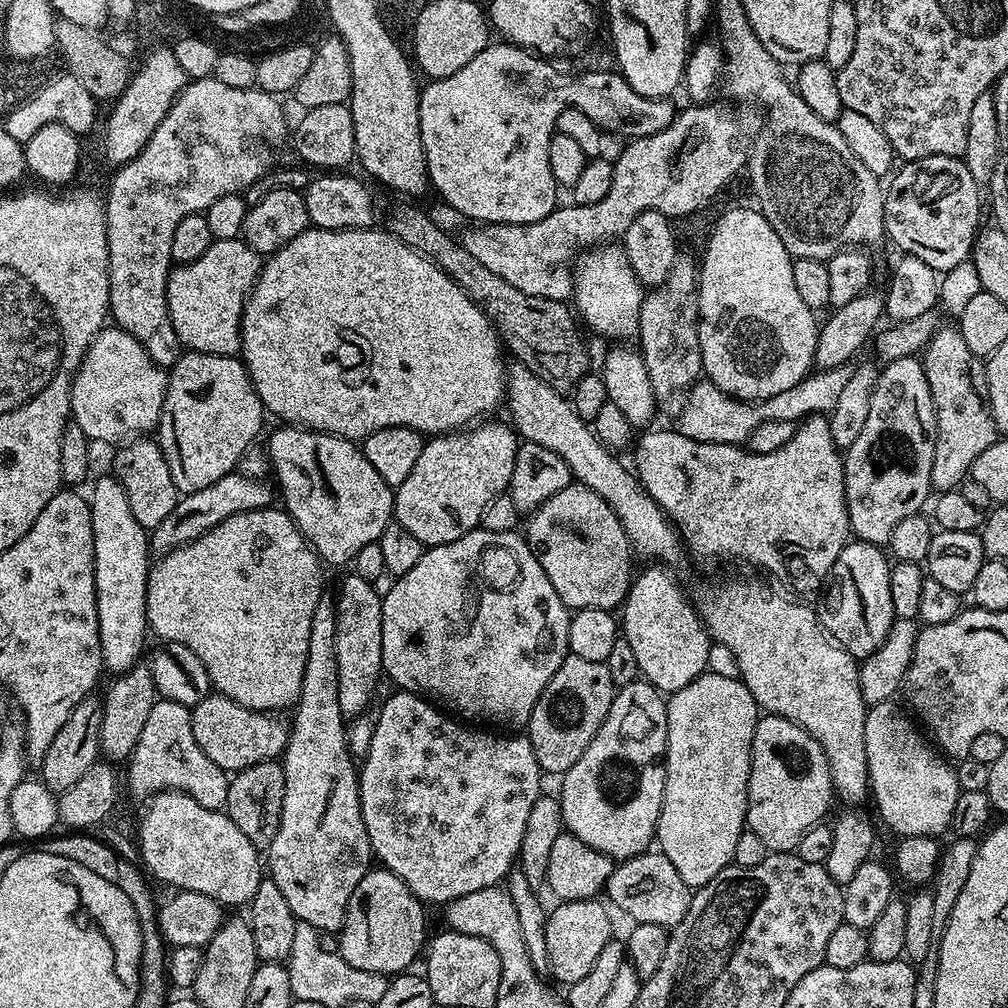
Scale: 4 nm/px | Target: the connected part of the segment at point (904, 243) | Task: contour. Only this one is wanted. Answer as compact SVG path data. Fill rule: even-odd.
M932 155L930 158L912 160L891 177L891 184L885 191L884 227L885 233L905 255L921 258L932 269L946 273L962 261L969 259L973 251L980 226L980 185L970 174L961 157Z

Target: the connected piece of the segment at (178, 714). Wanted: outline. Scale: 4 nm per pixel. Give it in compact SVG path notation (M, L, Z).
M157 699L156 705L150 710L150 718L146 718L146 727L142 729L142 738L138 738L138 746L132 751L127 761L128 784L136 796L151 798L158 792L186 792L194 797L199 804L207 808L223 809L228 803L229 773L223 772L206 754L202 754L202 746L194 742L194 726L192 725L192 713L189 708L178 702Z

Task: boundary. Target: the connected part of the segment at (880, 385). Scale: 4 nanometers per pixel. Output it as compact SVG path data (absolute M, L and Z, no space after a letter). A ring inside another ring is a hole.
M916 356L902 357L897 360L885 363L879 369L876 385L874 386L874 394L870 398L870 414L866 418L866 426L862 426L862 434L858 434L858 438L854 438L854 442L843 453L844 458L844 485L846 486L846 506L848 507L848 526L851 535L858 540L865 540L868 544L887 545L890 534L894 530L894 526L898 522L902 522L902 518L917 515L921 511L920 508L924 503L927 505L928 492L933 491L930 482L930 465L934 462L934 442L936 441L936 411L934 410L934 398L930 398L930 382L926 382L926 374L924 373L924 365Z

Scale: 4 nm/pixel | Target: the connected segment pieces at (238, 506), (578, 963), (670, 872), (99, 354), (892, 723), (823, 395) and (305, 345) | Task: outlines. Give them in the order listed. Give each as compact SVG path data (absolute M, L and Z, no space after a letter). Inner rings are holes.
M234 470L230 474L218 478L218 482L214 482L214 486L206 486L206 490L187 493L183 498L177 499L170 518L166 518L166 522L151 529L151 551L156 554L167 554L173 548L180 547L181 544L191 544L193 540L234 514L269 507L274 500L274 488L271 483L268 485L268 482L267 479L244 476L243 473Z
M599 899L566 900L557 903L556 909L548 912L546 922L546 956L548 972L557 985L567 986L586 978L598 954L602 954L606 942L614 939L612 920ZM556 980L557 981L556 981ZM560 983L560 984L559 984Z
M659 850L640 852L629 860L619 861L613 867L606 885L606 896L629 916L629 921L637 924L654 922L654 926L669 930L676 928L678 922L686 918L693 895L693 889L682 882L678 870L674 870L674 862L670 862L670 858L666 858Z
M105 326L100 333L92 339L88 352L82 358L79 368L76 369L72 378L72 403L71 419L82 426L82 434L88 436L89 441L101 440L104 444L119 445L129 438L139 437L157 427L162 414L162 402L166 398L166 386L168 377L165 369L159 368L146 354L136 338L126 334L126 330L115 326Z
M892 702L874 704L866 714L870 796L873 801L876 799L876 808L885 826L897 832L897 837L936 838L939 832L949 831L955 800L961 792L956 781L956 769L929 743L925 733L915 723L912 725L894 705Z
M845 366L842 368L830 368L827 370L817 371L815 374L809 374L805 376L802 382L798 382L798 386L790 386L790 390L782 390L782 394L774 394L774 398L766 398L765 400L757 400L755 402L751 400L738 400L735 396L727 396L722 390L718 390L718 386L714 386L712 381L707 378L701 378L688 389L686 395L683 397L682 403L679 405L678 413L680 417L677 418L676 424L674 424L675 431L681 432L686 438L694 438L698 442L710 442L711 444L723 444L725 446L740 446L747 441L748 436L754 432L754 426L758 426L762 422L786 422L787 420L793 422L799 422L804 419L805 416L811 414L830 414L834 410L834 406L838 406L838 397L842 394L842 389L846 386L846 382L850 378L852 368Z
M309 226L302 234L298 234L298 238L263 261L260 277L244 301L244 313L240 319L240 352L258 398L265 409L271 415L273 412L285 425L299 426L314 432L329 432L331 436L357 442L363 442L378 430L394 426L413 428L421 434L447 434L487 417L484 416L487 412L494 411L499 404L501 407L506 396L505 353L496 328L487 314L466 295L462 286L451 280L438 265L431 264L425 256L419 256L391 232L376 231L375 227L337 230Z

